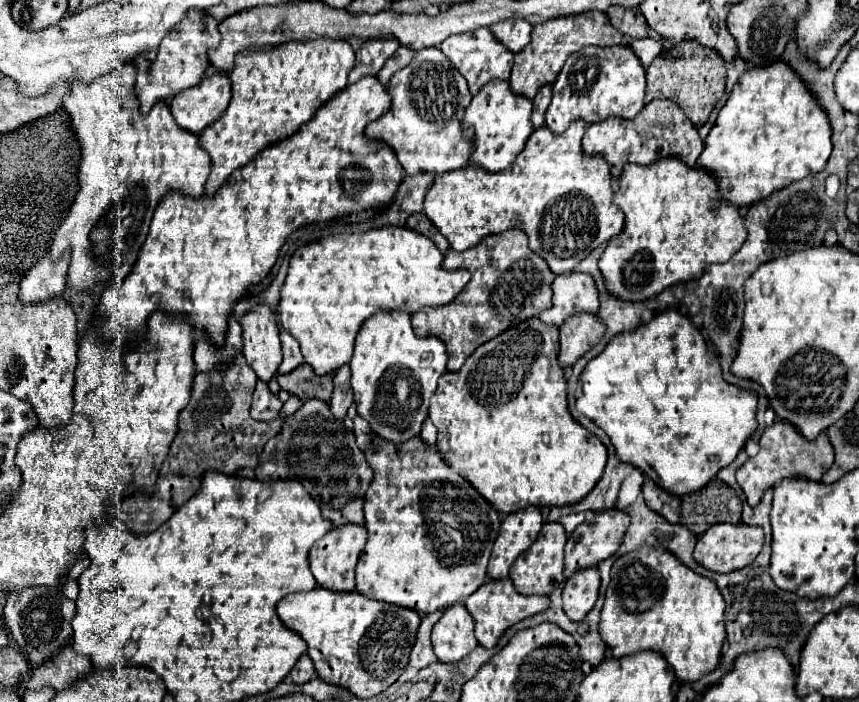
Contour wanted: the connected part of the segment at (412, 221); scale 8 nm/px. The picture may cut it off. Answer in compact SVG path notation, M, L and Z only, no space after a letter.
M421 212L421 214L411 214L411 216L407 218L405 228L409 228L409 230L413 230L413 232L419 232L419 234L427 236L443 254L449 252L449 242L445 240L445 236L441 236L441 234L433 228L433 224L427 220L427 216L425 216L423 212Z

